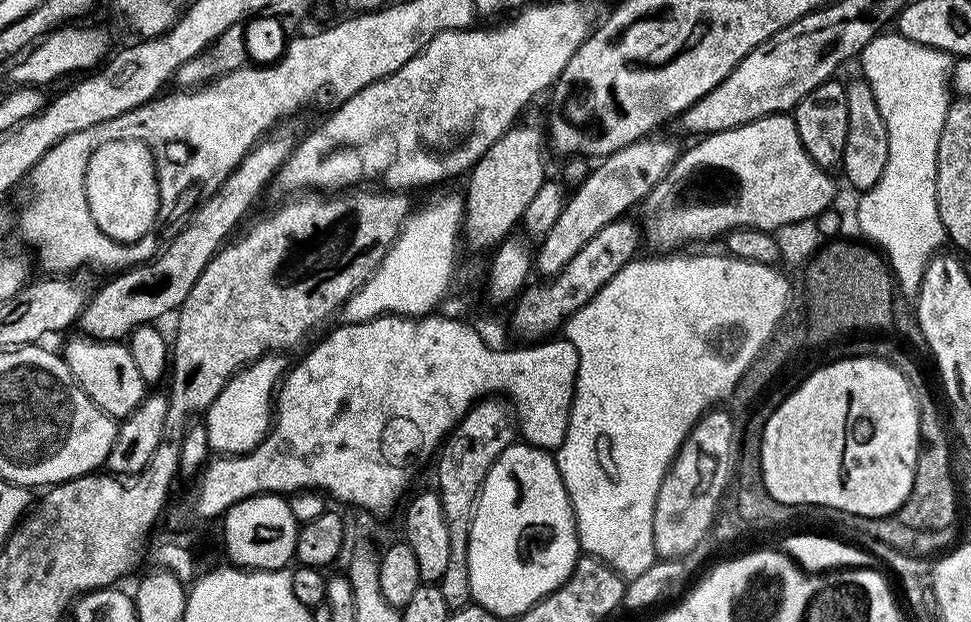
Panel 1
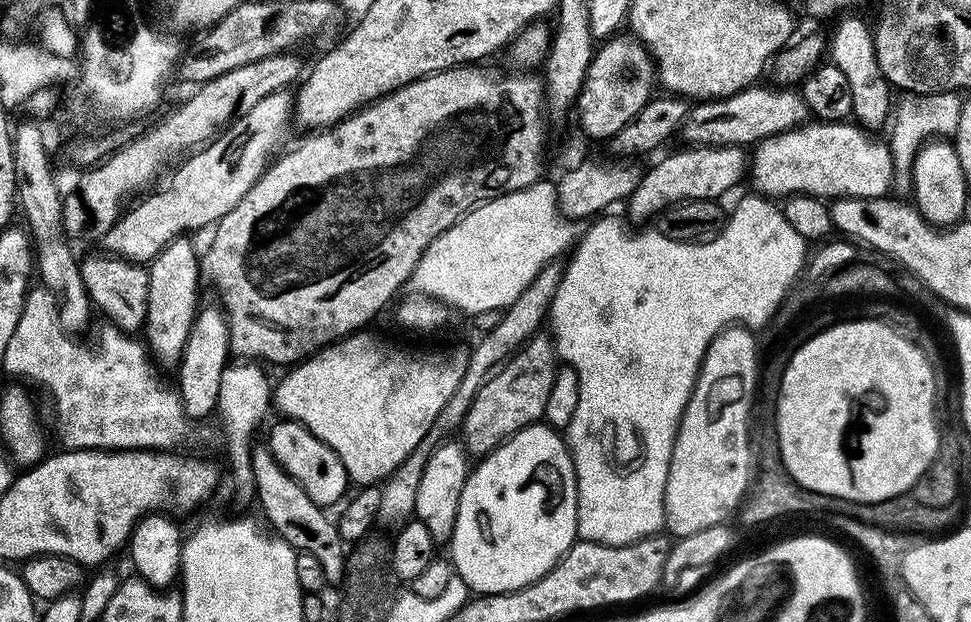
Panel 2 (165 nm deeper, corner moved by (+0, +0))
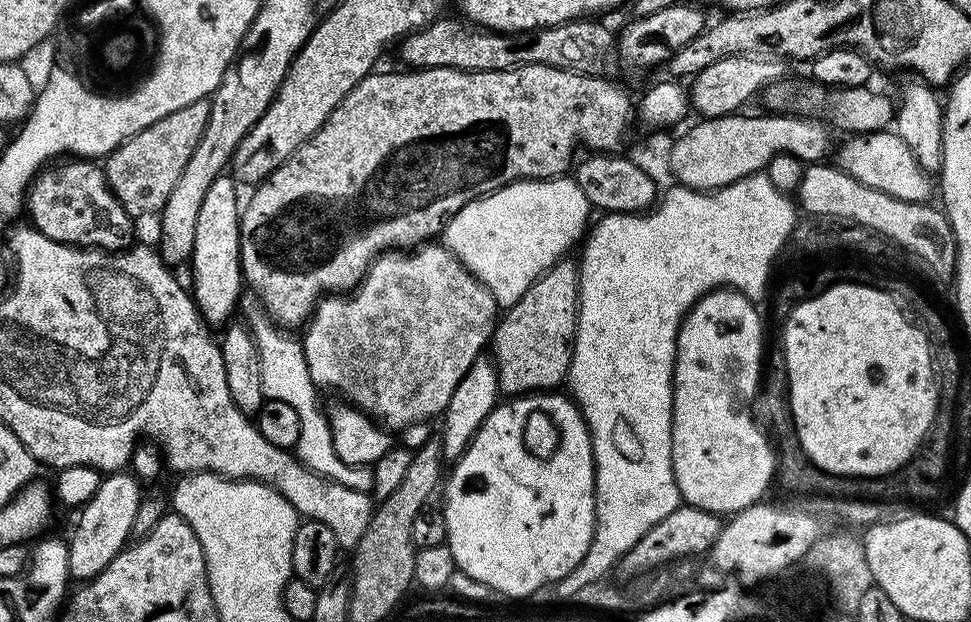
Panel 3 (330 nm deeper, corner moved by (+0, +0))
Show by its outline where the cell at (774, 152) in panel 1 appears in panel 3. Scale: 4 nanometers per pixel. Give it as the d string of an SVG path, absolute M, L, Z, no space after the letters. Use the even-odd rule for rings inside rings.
M895 130L856 134L835 153L834 160L841 172L858 178L866 186L878 190L882 194L890 194L896 200L905 200L911 204L923 204L934 196L934 180L929 173L920 167L914 158L910 146L902 142Z

